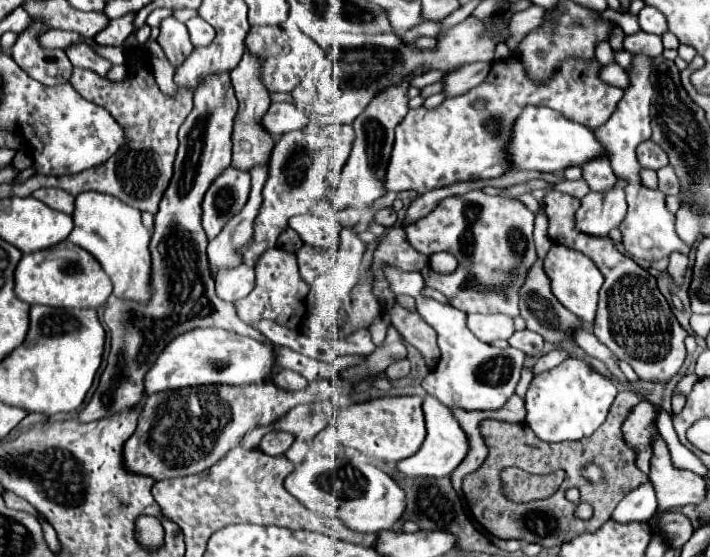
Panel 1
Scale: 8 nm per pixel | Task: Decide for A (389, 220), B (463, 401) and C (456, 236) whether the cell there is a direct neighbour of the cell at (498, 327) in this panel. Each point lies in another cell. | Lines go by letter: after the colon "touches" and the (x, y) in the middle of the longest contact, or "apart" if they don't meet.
A: apart
B: touches (475, 335)
C: touches (492, 312)

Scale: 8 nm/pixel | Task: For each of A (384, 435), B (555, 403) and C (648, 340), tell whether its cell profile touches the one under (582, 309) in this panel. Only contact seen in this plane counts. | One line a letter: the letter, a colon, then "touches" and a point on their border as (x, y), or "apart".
A: apart
B: apart
C: touches (596, 267)

